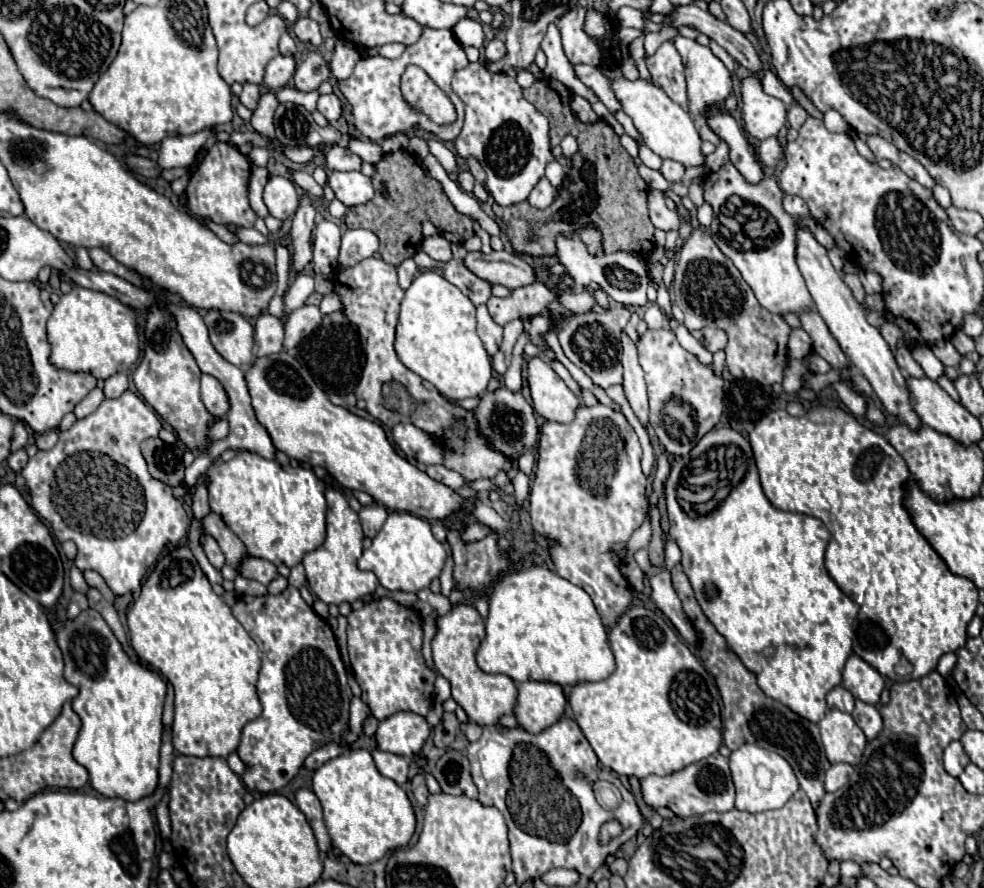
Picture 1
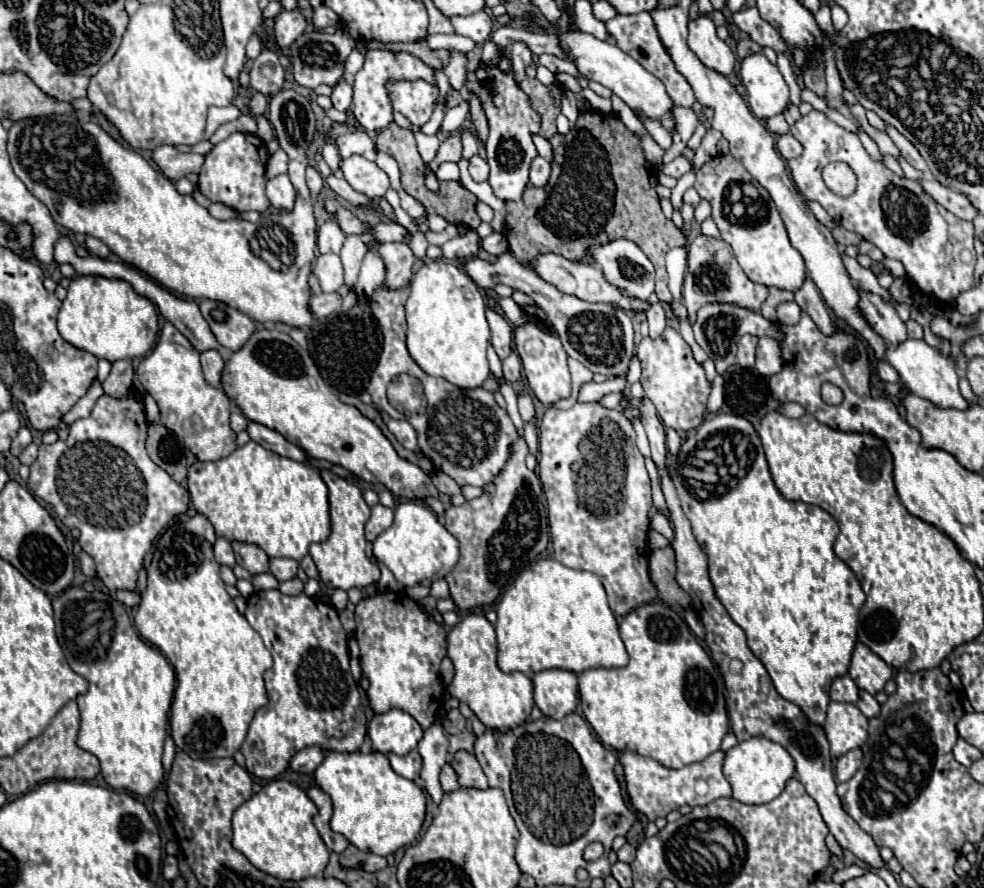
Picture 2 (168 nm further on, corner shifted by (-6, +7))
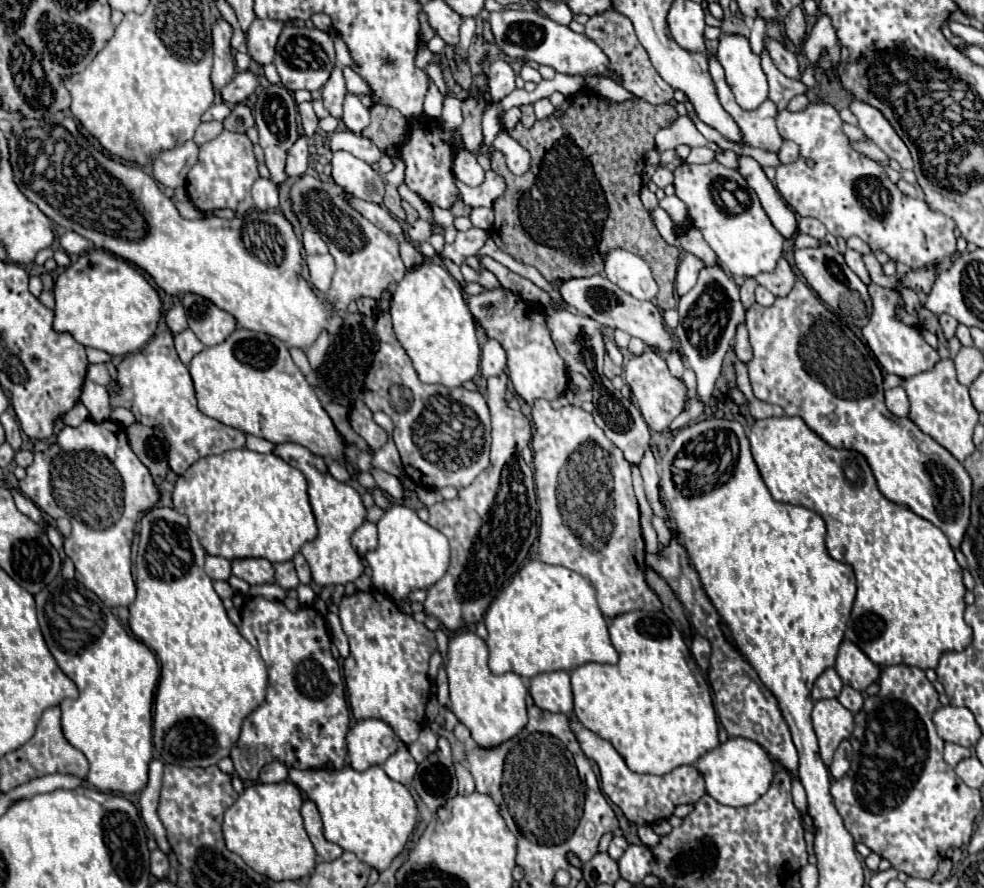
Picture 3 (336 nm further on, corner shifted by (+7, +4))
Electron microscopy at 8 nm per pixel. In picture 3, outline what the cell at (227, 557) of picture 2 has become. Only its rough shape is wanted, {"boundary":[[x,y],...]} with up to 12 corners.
{"boundary":[[221,556],[205,558],[211,580],[229,580],[231,562]]}

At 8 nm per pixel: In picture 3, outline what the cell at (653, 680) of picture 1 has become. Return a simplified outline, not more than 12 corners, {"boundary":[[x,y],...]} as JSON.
{"boundary":[[663,612],[571,672],[579,722],[639,774],[719,746],[711,686]]}

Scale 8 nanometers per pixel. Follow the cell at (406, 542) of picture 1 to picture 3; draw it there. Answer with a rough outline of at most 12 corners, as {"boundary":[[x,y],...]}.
{"boundary":[[393,504],[367,554],[373,586],[399,602],[445,576],[449,542]]}

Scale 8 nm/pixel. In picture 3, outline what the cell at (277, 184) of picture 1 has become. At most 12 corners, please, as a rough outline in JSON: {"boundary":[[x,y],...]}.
{"boundary":[[257,178],[251,192],[259,210],[279,206],[271,180]]}

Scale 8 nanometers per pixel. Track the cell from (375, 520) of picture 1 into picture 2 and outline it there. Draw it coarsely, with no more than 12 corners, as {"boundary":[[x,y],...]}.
{"boundary":[[380,505],[372,507],[366,523],[366,539],[374,541],[390,527],[394,511]]}

